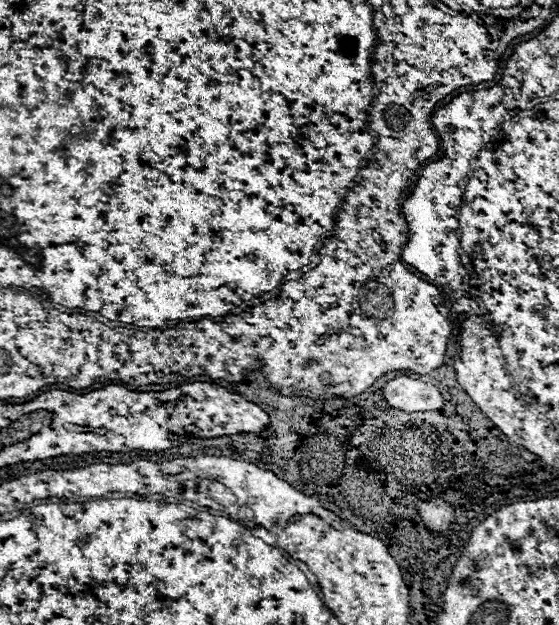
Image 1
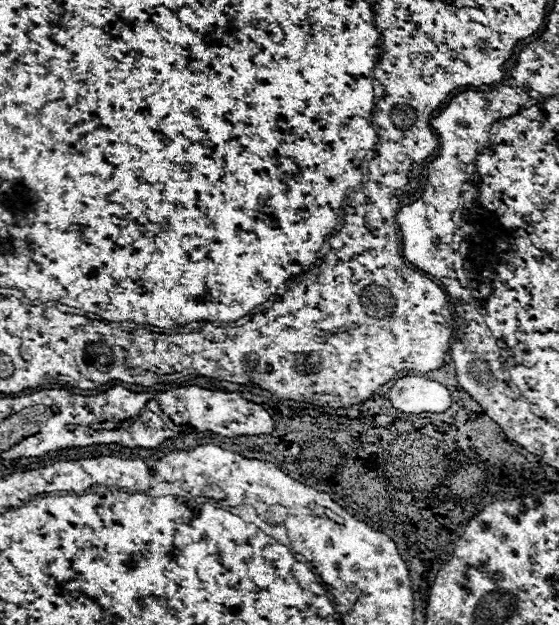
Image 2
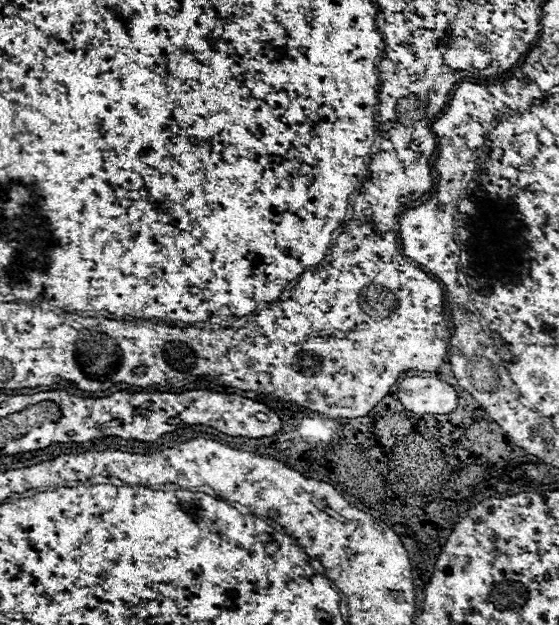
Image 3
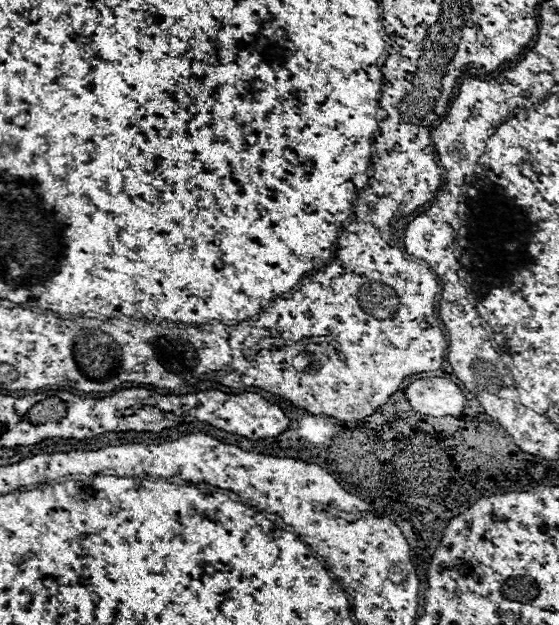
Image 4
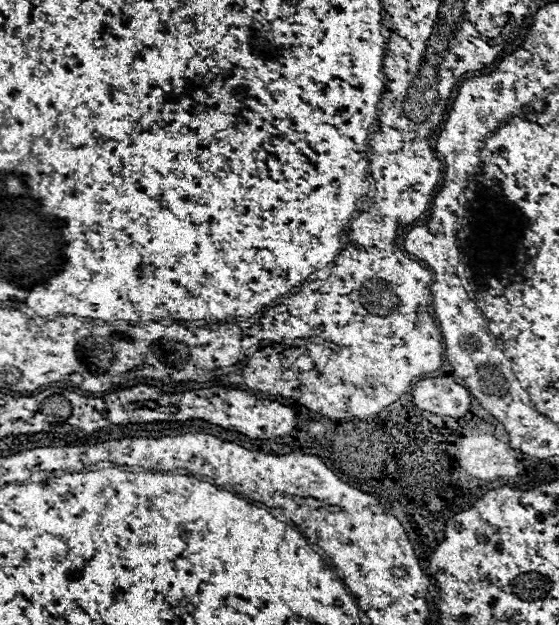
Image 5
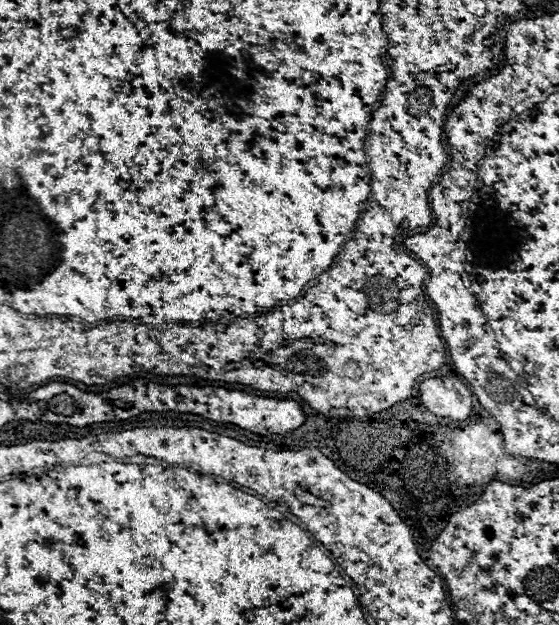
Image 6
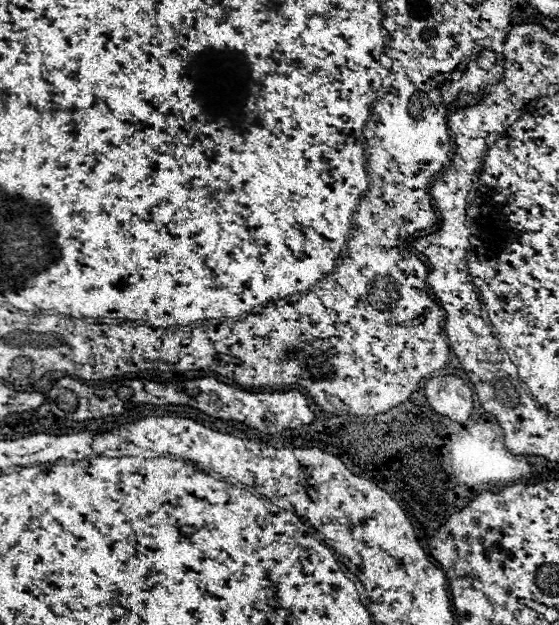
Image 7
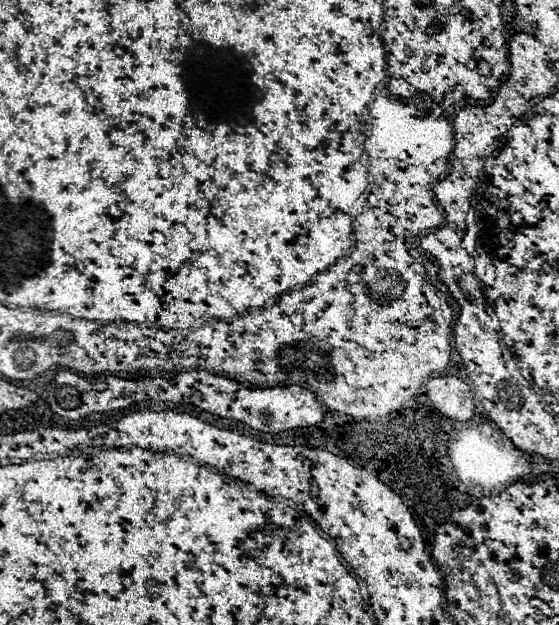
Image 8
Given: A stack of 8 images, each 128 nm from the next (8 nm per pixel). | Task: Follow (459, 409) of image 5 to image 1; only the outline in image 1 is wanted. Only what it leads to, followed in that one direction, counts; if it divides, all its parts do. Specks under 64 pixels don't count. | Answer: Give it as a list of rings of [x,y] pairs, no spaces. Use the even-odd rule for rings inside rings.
[[[400,376],[400,378],[386,382],[382,392],[390,406],[404,410],[404,412],[440,410],[444,404],[442,394],[434,384],[412,380],[408,376]]]

